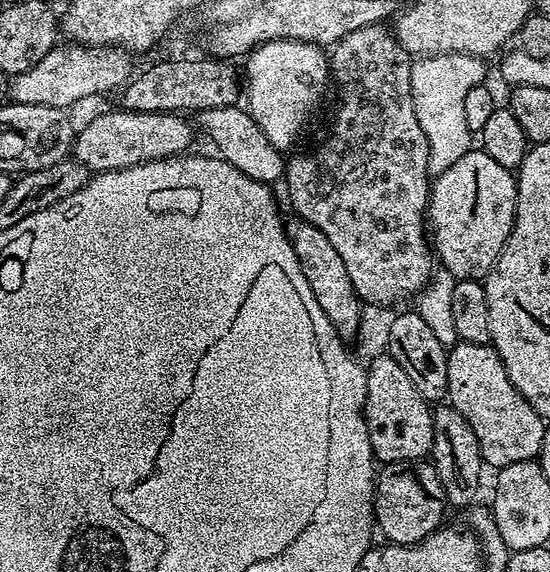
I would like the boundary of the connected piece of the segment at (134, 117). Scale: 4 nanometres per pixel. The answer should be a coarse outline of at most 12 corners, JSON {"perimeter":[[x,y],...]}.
{"perimeter":[[104,111],[75,132],[89,172],[183,155],[183,114]]}

